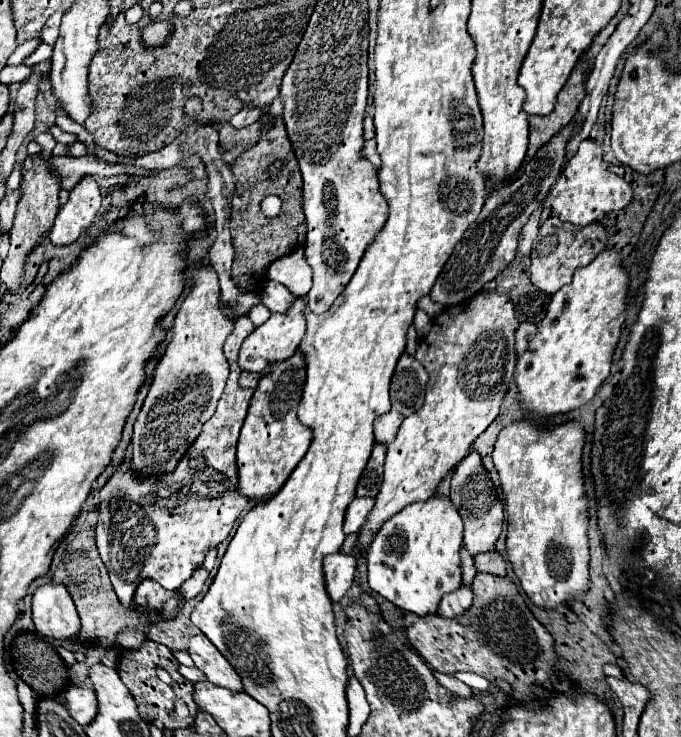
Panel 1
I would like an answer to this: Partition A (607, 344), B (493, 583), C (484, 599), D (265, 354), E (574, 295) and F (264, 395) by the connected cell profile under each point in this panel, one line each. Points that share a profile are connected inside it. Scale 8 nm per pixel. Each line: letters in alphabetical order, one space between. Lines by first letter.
A E
B C
D
F

